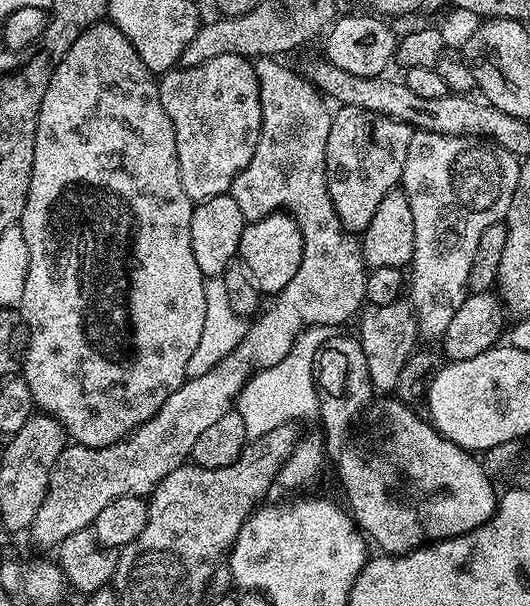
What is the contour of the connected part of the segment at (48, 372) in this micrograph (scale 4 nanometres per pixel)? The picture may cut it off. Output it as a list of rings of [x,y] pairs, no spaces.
[[[109,20],[93,23],[81,36],[77,36],[77,40],[73,40],[73,44],[69,48],[69,52],[65,52],[61,64],[57,64],[57,68],[49,80],[49,88],[45,88],[45,100],[41,100],[41,112],[37,116],[37,132],[35,133],[35,147],[33,148],[33,172],[29,180],[29,196],[25,200],[23,215],[19,217],[17,223],[25,236],[25,248],[29,248],[29,268],[25,276],[25,292],[21,296],[17,307],[18,313],[22,317],[22,323],[26,327],[26,349],[22,357],[21,377],[28,384],[34,405],[42,413],[55,418],[66,430],[66,437],[72,443],[101,448],[114,442],[120,442],[127,435],[132,434],[138,426],[145,424],[145,420],[149,420],[154,416],[165,404],[165,400],[169,400],[169,396],[173,396],[173,392],[177,392],[177,388],[181,388],[181,384],[187,381],[189,359],[193,357],[193,352],[197,352],[197,344],[201,344],[201,331],[205,328],[205,279],[201,268],[197,268],[197,260],[193,257],[193,240],[189,236],[192,209],[193,200],[188,196],[181,184],[181,172],[179,171],[179,161],[177,160],[177,140],[173,132],[173,124],[161,104],[159,83],[156,75],[152,74],[149,68],[145,68],[141,56],[137,56],[137,48],[133,48],[133,44],[129,44],[127,37],[113,23]]]

